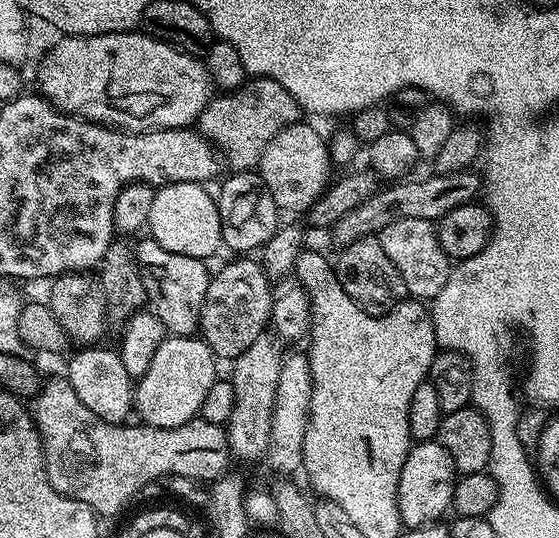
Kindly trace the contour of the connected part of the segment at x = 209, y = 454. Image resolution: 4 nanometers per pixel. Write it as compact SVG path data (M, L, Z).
M48 379L32 400L34 425L42 436L42 449L46 455L46 473L48 482L61 496L69 496L88 505L99 517L114 516L141 488L149 486L153 480L161 481L171 476L199 482L213 482L220 476L227 475L229 464L232 464L230 444L226 441L226 430L221 424L213 424L201 418L189 420L184 426L175 428L126 428L125 423L109 424L104 422L72 390L70 381Z

